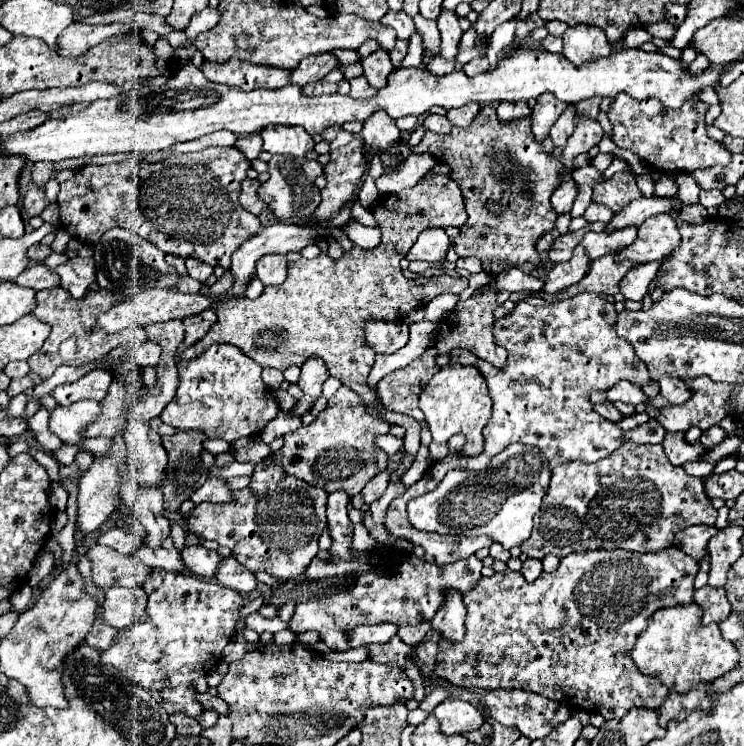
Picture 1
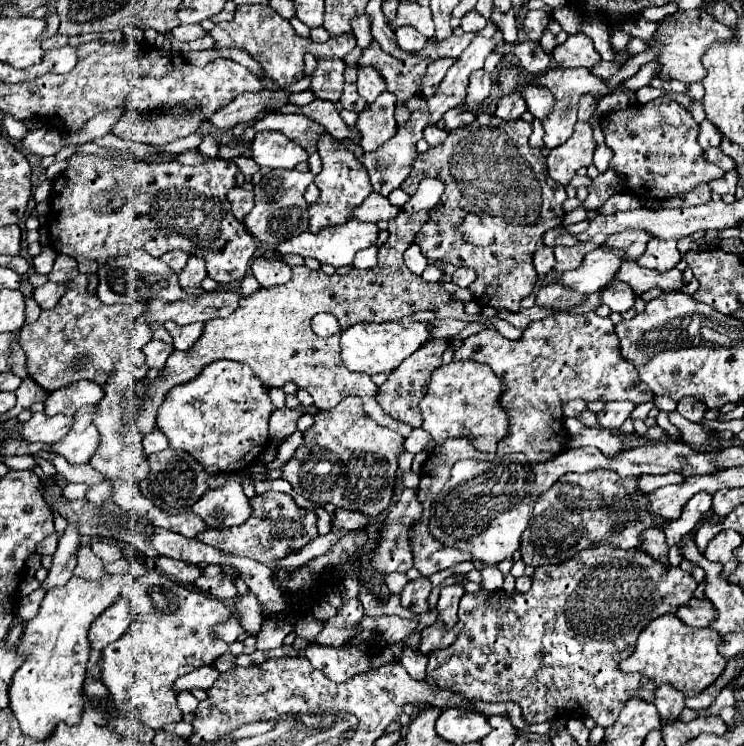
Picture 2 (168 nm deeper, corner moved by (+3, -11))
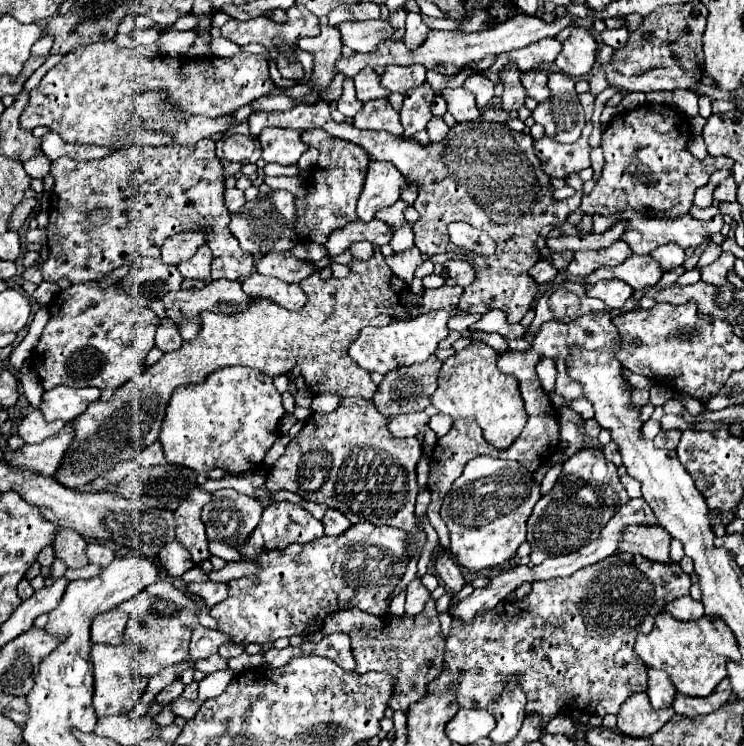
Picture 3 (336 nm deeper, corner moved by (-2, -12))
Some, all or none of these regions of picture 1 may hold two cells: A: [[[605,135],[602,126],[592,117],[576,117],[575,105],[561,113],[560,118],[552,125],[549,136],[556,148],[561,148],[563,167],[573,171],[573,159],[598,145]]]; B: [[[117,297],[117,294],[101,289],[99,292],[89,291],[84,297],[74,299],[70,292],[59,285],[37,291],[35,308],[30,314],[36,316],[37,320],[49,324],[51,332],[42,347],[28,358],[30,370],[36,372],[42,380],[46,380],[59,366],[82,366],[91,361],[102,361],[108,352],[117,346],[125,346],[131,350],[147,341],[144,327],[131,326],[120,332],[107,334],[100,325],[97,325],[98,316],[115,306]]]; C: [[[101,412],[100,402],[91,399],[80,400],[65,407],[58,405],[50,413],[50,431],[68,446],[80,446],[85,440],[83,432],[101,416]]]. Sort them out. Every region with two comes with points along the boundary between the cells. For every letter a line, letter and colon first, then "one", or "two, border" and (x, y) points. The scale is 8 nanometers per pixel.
A: two, border (575, 116), (572, 132), (562, 149)
B: one
C: one

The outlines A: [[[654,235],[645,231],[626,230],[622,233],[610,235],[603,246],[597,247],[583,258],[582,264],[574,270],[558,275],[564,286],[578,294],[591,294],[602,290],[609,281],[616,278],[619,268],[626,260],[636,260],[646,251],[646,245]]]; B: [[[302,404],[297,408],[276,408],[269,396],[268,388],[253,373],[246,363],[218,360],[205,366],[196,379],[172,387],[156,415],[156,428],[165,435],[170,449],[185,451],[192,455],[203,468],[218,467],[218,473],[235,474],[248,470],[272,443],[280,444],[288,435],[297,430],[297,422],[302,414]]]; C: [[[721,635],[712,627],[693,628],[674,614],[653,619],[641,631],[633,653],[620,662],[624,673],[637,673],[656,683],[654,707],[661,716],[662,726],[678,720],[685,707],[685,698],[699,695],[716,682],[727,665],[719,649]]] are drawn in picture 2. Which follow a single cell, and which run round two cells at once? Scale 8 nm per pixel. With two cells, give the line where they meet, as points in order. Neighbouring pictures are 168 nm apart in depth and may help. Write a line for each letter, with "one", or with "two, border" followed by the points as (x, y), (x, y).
A: two, border (603, 245), (609, 246), (612, 249), (620, 249), (625, 254), (626, 259)
B: two, border (276, 408), (268, 420), (267, 431), (271, 443)
C: two, border (656, 686), (668, 682), (685, 697)

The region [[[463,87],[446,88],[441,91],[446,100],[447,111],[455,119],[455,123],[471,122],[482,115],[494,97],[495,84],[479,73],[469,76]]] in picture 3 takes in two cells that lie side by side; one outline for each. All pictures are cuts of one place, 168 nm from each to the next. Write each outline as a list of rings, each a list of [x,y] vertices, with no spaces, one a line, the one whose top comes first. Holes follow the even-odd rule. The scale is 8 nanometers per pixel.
[[[479,73],[469,76],[463,83],[463,88],[472,92],[475,96],[476,105],[479,109],[487,108],[490,100],[494,97],[495,84],[486,78],[486,74]]]
[[[446,88],[441,91],[441,95],[446,100],[447,111],[453,116],[455,123],[471,122],[482,115],[474,94],[466,88]]]

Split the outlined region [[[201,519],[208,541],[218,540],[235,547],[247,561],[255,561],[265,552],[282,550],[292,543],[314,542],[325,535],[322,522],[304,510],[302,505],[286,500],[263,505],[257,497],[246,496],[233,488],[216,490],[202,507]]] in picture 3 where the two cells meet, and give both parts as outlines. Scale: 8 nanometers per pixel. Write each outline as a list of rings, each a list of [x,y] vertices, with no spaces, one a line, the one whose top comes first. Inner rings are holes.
[[[233,488],[216,490],[211,500],[202,507],[201,513],[208,541],[218,540],[233,547],[242,545],[254,528],[258,527],[264,507],[257,497],[246,496]]]
[[[270,501],[265,505],[258,527],[247,536],[242,545],[235,546],[235,550],[247,561],[255,561],[258,556],[265,555],[265,552],[282,550],[292,543],[310,543],[324,536],[324,526],[320,520],[316,520],[302,505],[292,502]]]

